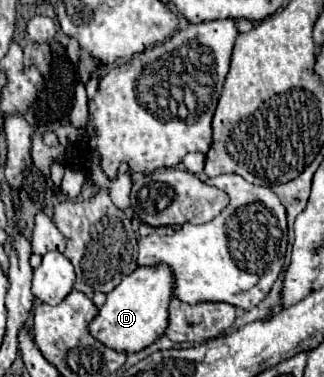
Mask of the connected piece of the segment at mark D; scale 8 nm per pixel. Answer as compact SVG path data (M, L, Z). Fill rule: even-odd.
M158 263L150 267L136 267L128 277L120 281L106 297L106 303L100 307L94 321L88 325L92 337L102 341L104 345L134 353L142 351L150 343L154 343L160 335L164 335L168 327L168 303L174 291L174 273L168 265Z

